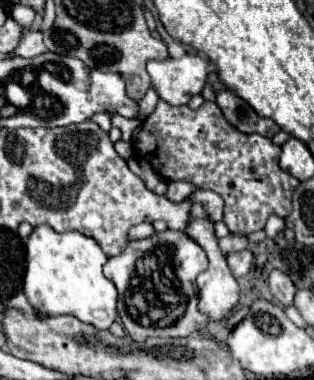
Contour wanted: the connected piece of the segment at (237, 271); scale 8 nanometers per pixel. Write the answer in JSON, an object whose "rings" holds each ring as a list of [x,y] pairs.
{"rings":[[[239,251],[239,253],[229,253],[227,255],[227,265],[231,269],[231,273],[235,277],[243,277],[249,273],[251,269],[251,263],[253,263],[253,253],[251,251]]]}

